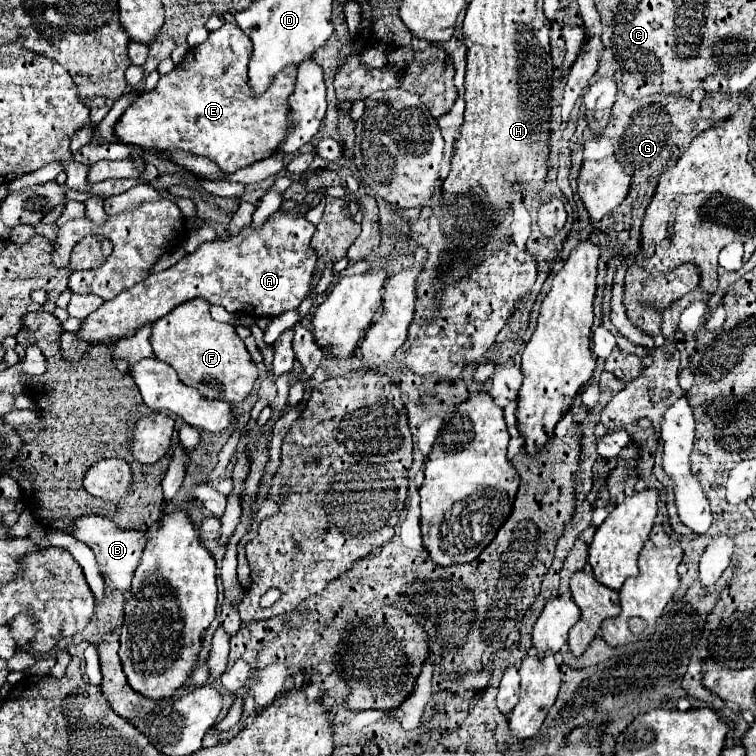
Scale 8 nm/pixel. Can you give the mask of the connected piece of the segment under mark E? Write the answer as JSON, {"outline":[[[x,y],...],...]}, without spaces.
{"outline":[[[225,22],[219,30],[213,30],[203,44],[191,48],[183,58],[183,62],[177,64],[177,68],[161,76],[151,92],[143,92],[123,112],[123,116],[115,124],[117,138],[125,144],[133,144],[155,154],[173,152],[173,150],[193,152],[197,156],[213,160],[223,172],[235,172],[239,168],[247,168],[253,162],[271,156],[285,138],[289,128],[287,98],[295,88],[297,68],[291,66],[283,70],[263,96],[251,96],[251,90],[247,88],[249,58],[251,58],[251,40],[247,40],[247,34],[237,24]]]}

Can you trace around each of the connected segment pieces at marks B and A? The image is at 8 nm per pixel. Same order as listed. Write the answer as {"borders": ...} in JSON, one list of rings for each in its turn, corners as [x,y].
{"borders":[[[[87,514],[87,516],[81,516],[75,520],[73,528],[69,530],[77,540],[85,542],[97,556],[97,562],[99,562],[99,568],[101,568],[101,574],[105,576],[107,584],[111,584],[115,590],[129,590],[131,586],[131,578],[133,578],[133,572],[139,564],[139,558],[141,558],[141,552],[147,544],[147,532],[139,532],[139,530],[121,530],[113,520],[105,518],[105,516],[95,516],[95,514]]],[[[299,206],[291,214],[275,212],[261,230],[243,228],[239,236],[201,244],[193,254],[187,254],[175,266],[147,276],[143,282],[123,290],[117,298],[103,302],[91,312],[77,330],[77,338],[85,342],[119,340],[129,332],[169,314],[175,306],[203,298],[209,304],[223,306],[227,312],[245,314],[251,318],[279,316],[287,310],[297,310],[309,292],[315,268],[315,252],[309,246],[315,226],[305,220],[307,206]]]]}

